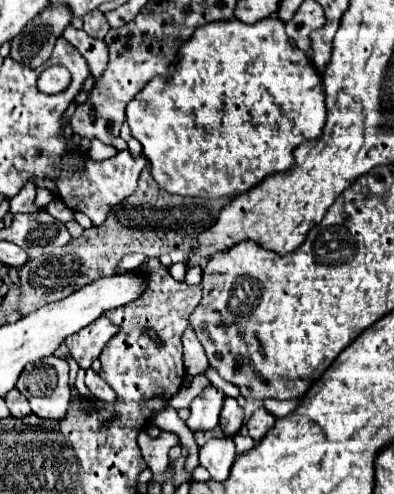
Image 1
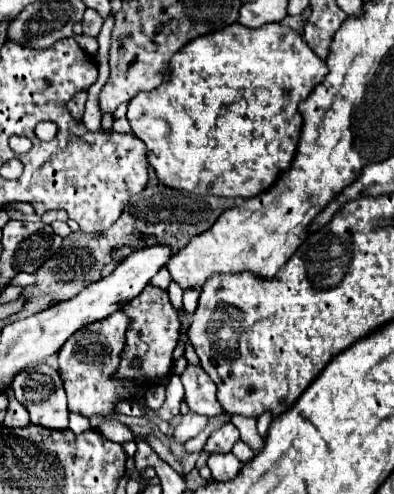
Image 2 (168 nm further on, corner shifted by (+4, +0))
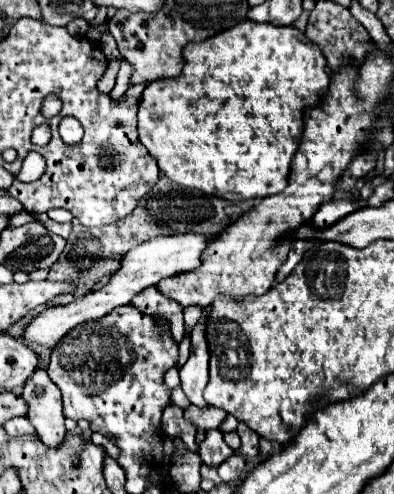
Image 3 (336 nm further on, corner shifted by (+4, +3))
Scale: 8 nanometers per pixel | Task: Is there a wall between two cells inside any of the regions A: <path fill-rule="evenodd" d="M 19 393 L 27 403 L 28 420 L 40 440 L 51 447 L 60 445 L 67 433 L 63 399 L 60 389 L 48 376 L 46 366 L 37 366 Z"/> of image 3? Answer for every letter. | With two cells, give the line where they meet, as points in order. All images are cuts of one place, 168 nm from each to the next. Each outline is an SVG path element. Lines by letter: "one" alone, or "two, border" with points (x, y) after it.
A: one

